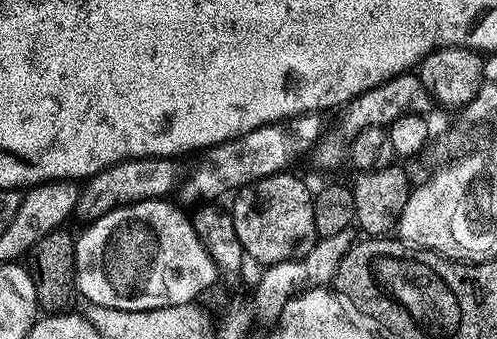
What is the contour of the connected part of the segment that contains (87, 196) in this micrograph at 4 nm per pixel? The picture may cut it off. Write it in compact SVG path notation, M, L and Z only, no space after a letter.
M150 156L148 158L126 159L124 162L118 162L114 166L108 166L108 167L105 167L105 169L102 171L98 171L97 174L90 177L89 181L81 188L81 191L79 192L77 207L74 210L75 220L78 219L80 221L79 224L88 225L94 222L95 220L99 219L101 216L104 215L104 213L108 213L116 207L125 206L127 203L138 203L140 200L165 198L168 195L167 192L174 185L174 167L171 163L173 162L169 158L161 157L161 156Z

